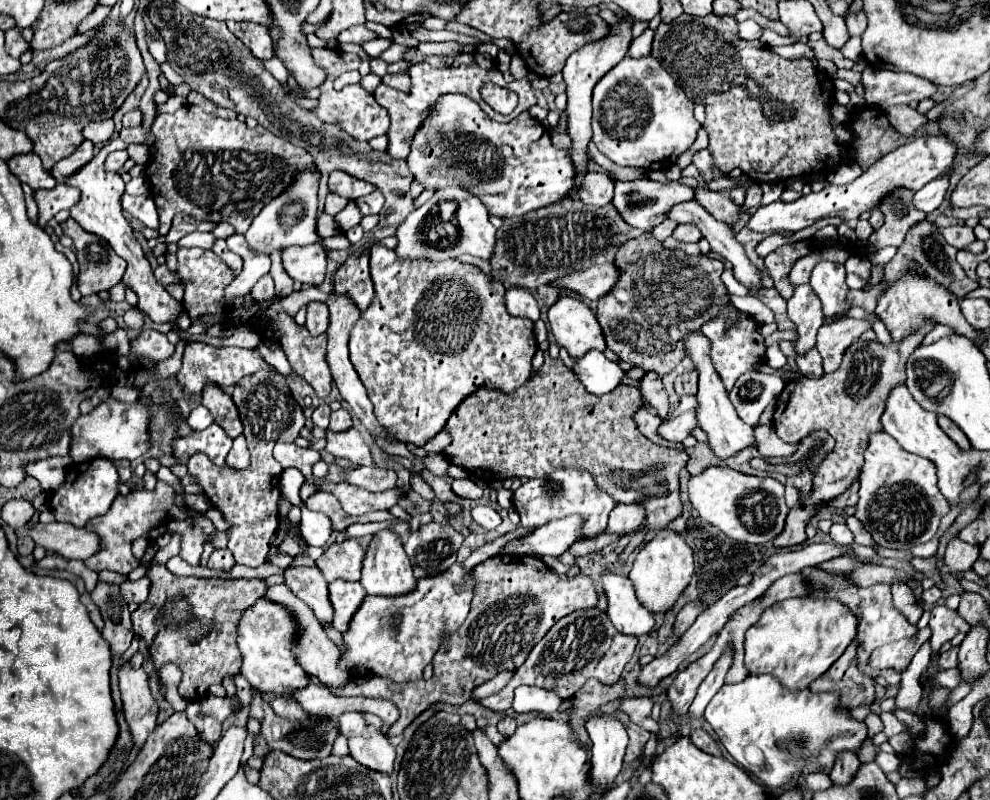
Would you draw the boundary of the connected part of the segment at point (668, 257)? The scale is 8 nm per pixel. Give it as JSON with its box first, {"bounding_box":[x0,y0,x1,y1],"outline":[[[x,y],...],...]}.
{"bounding_box":[596,232,730,378],"outline":[[[650,232],[640,234],[638,238],[628,240],[616,252],[616,266],[622,270],[622,276],[604,300],[598,300],[596,318],[602,326],[606,346],[620,356],[620,360],[630,362],[642,370],[654,370],[660,378],[670,374],[676,364],[684,358],[682,338],[688,330],[700,330],[700,324],[716,316],[720,304],[730,304],[726,298],[726,288],[720,280],[724,266],[718,258],[712,256],[686,256],[684,252],[666,250],[660,242],[654,240]]]}

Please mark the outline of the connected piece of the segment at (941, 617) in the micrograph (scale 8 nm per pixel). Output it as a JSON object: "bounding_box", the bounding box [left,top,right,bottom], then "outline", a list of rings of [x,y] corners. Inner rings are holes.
{"bounding_box":[930,604,968,652],"outline":[[[936,604],[930,612],[930,630],[932,630],[932,640],[930,646],[934,652],[940,650],[940,646],[948,640],[954,638],[956,632],[966,634],[968,632],[968,622],[954,610]]]}

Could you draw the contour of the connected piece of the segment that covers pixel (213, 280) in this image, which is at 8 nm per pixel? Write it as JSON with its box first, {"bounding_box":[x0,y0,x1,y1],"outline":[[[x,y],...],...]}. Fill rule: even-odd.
{"bounding_box":[176,248,234,318],"outline":[[[178,248],[176,258],[178,258],[178,276],[186,286],[182,304],[188,310],[190,318],[196,318],[204,312],[210,312],[210,314],[224,312],[224,304],[222,304],[224,288],[234,278],[230,268],[212,250],[202,250],[202,248]]]}

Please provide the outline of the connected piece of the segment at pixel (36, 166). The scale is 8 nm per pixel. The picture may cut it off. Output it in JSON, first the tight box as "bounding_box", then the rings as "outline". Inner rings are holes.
{"bounding_box":[6,152,56,190],"outline":[[[34,152],[12,156],[6,164],[14,172],[14,176],[18,176],[18,180],[28,184],[32,190],[56,186],[56,178],[42,168],[42,162]]]}

